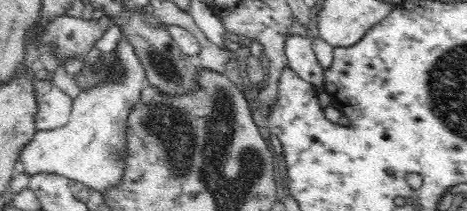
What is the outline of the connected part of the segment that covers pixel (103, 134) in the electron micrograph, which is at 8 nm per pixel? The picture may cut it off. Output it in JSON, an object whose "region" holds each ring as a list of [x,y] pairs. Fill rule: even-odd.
{"region":[[[120,42],[116,48],[116,54],[120,56],[118,62],[124,64],[124,76],[120,80],[108,80],[100,84],[100,88],[86,90],[72,103],[72,112],[69,121],[60,128],[54,130],[38,130],[34,138],[23,147],[19,158],[19,169],[29,178],[34,175],[60,175],[76,182],[86,184],[92,190],[98,190],[102,194],[110,187],[116,186],[123,175],[125,165],[125,153],[127,148],[127,120],[132,108],[140,100],[141,92],[150,85],[143,64],[136,58],[134,47],[128,42]]]}

